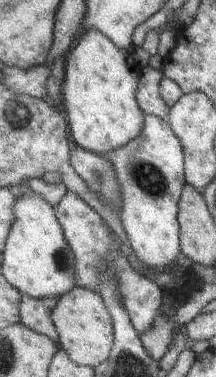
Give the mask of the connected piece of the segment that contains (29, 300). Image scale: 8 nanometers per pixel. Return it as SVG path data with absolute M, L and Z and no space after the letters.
M24 294L21 304L22 323L59 342L60 333L54 320L54 311L60 304L61 298L61 296L36 298Z

